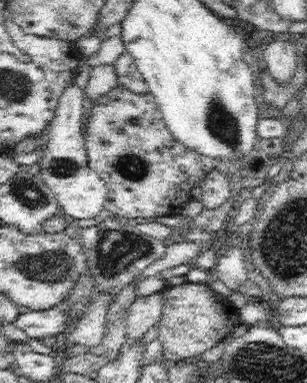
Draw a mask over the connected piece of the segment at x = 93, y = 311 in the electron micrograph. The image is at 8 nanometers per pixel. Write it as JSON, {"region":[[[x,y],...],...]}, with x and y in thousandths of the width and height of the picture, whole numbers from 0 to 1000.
{"region":[[[358,762],[319,770],[319,778],[300,786],[283,812],[267,820],[261,838],[241,841],[231,859],[212,867],[189,893],[176,893],[166,909],[186,914],[195,903],[248,898],[313,911],[342,880],[345,820],[368,786],[371,778]]]}

